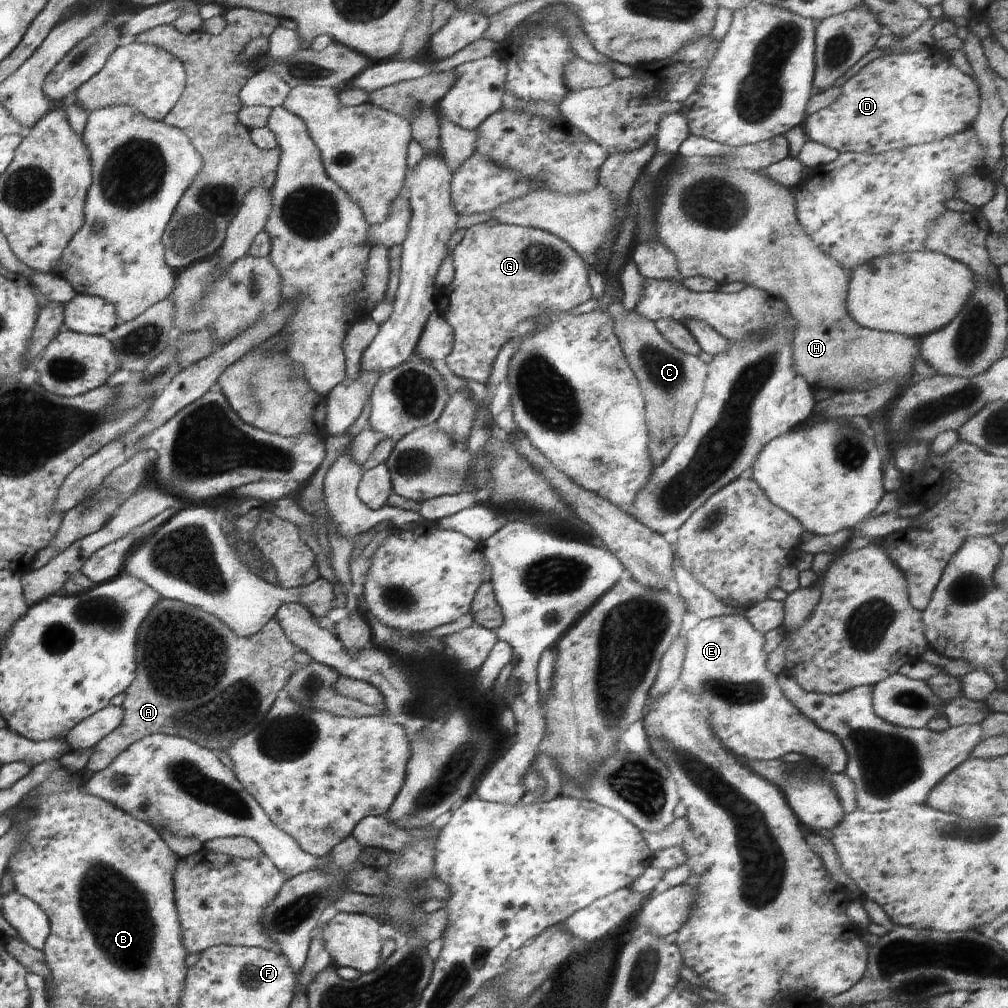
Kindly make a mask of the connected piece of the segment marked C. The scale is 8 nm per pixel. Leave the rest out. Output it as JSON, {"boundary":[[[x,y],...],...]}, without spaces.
{"boundary":[[[621,300],[618,303],[612,303],[606,311],[608,311],[615,320],[616,336],[620,339],[620,346],[628,361],[628,366],[636,375],[639,389],[645,400],[645,419],[647,429],[650,432],[650,440],[652,440],[648,445],[649,457],[655,467],[666,460],[672,447],[677,442],[680,442],[684,434],[686,434],[697,402],[703,395],[707,377],[707,364],[699,357],[686,354],[678,350],[675,346],[672,346],[672,344],[658,332],[655,323],[642,318],[635,310],[630,312],[625,311],[622,308]]]}

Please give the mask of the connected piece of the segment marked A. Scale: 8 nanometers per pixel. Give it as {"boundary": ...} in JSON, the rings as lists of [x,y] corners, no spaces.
{"boundary":[[[161,598],[149,616],[140,623],[136,654],[138,676],[125,690],[126,698],[122,704],[124,716],[120,726],[100,740],[87,762],[86,770],[92,774],[105,769],[140,737],[154,733],[184,737],[214,754],[228,752],[236,739],[252,733],[264,720],[278,692],[299,666],[296,656],[303,651],[291,643],[276,616],[259,633],[239,637],[204,610],[168,600]]]}

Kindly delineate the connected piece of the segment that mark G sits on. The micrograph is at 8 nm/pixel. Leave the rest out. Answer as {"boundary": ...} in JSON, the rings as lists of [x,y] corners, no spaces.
{"boundary":[[[471,225],[451,250],[454,280],[438,292],[436,312],[452,327],[453,345],[446,366],[457,377],[482,388],[500,349],[527,319],[546,309],[570,311],[591,296],[589,267],[561,238],[516,225]]]}

